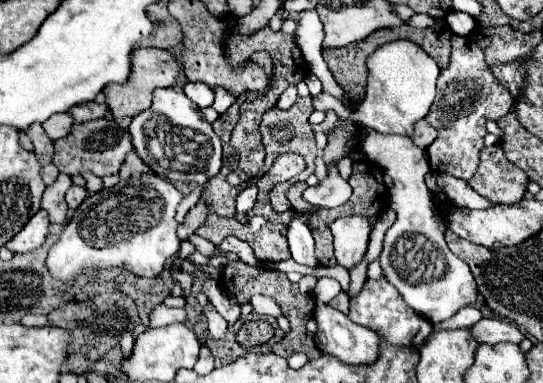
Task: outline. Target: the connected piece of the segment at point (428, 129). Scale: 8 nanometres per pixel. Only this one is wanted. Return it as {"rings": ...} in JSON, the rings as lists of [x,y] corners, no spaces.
{"rings":[[[420,120],[420,122],[416,124],[416,130],[414,130],[414,134],[412,134],[412,142],[414,142],[418,148],[426,150],[436,138],[438,138],[438,130],[436,130],[434,126],[430,126],[428,120]]]}

